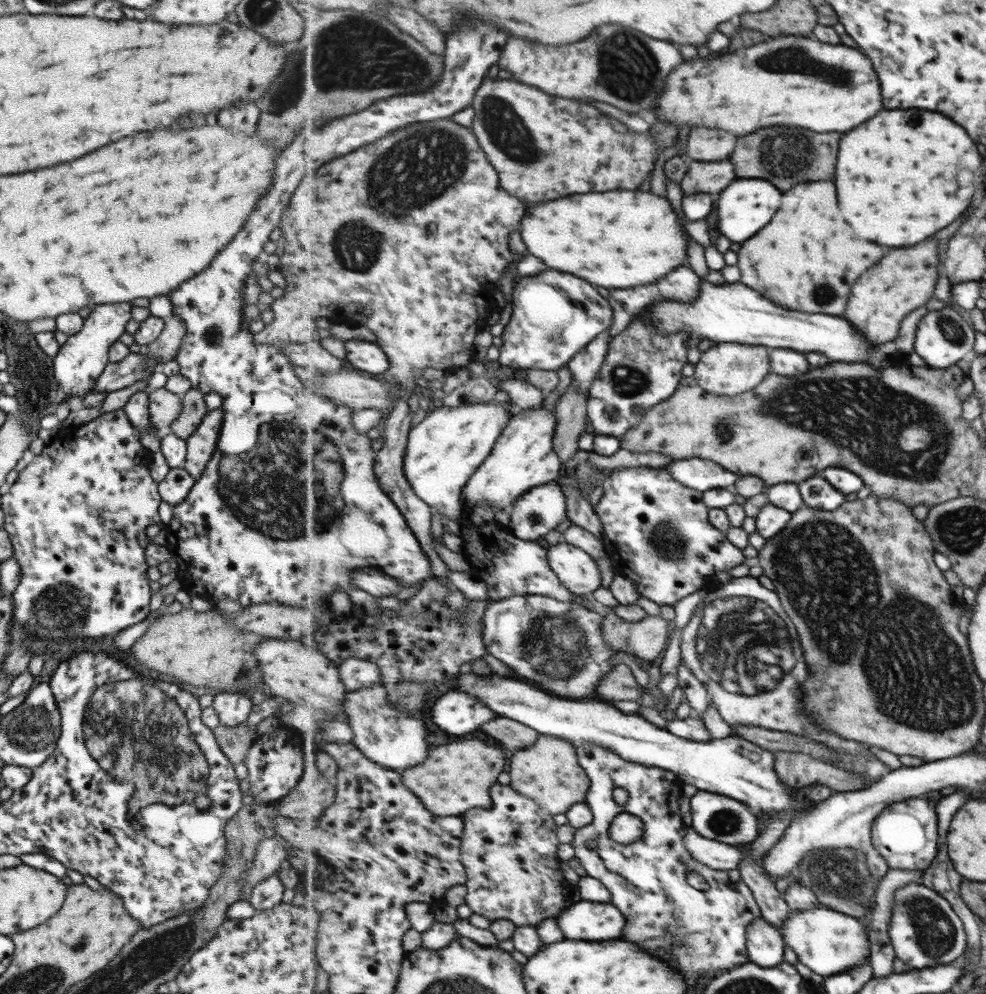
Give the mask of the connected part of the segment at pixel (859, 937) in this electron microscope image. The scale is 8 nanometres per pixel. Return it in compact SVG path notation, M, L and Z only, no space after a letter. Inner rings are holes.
M818 906L815 910L792 912L783 926L784 941L796 953L798 961L824 978L835 974L849 974L857 966L869 966L871 942L863 923L857 917Z

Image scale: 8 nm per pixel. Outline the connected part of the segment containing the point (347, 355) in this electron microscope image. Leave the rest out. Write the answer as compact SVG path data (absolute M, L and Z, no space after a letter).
M352 339L337 347L350 366L371 374L384 374L390 367L387 353L377 342Z

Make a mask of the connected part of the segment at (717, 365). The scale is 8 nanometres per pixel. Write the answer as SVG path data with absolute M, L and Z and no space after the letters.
M719 342L703 352L701 360L695 365L693 376L706 392L721 396L737 396L757 388L772 372L771 352L772 349L766 346Z

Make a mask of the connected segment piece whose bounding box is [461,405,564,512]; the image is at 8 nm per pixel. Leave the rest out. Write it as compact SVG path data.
M541 405L531 410L517 409L513 420L493 448L493 453L469 479L468 486L461 495L463 506L472 508L479 502L488 502L494 510L510 512L515 502L528 494L529 490L558 482L564 474L564 464L554 447L556 429L555 408L551 411L547 406Z

